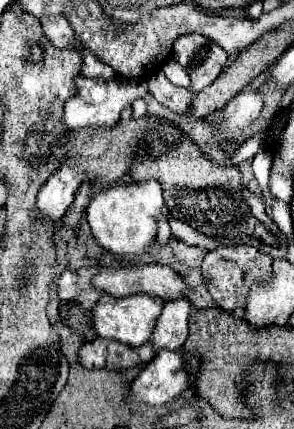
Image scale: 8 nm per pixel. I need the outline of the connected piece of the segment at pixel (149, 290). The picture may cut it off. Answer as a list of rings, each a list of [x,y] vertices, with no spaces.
[[[160,264],[104,268],[94,276],[92,284],[114,298],[142,292],[162,300],[178,300],[188,294],[188,286],[182,282],[182,278],[174,270]]]

